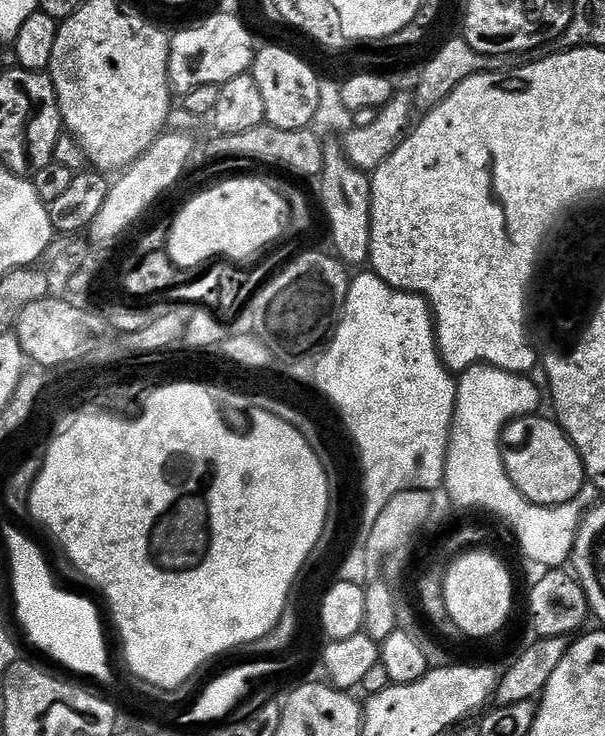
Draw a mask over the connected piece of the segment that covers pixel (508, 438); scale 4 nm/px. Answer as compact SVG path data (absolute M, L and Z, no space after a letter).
M540 414L521 416L505 426L500 442L505 470L527 500L535 504L558 505L577 499L586 483L584 464L555 419L543 420Z

